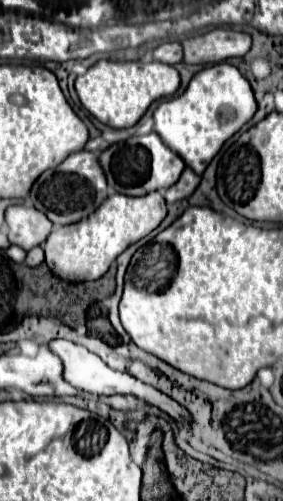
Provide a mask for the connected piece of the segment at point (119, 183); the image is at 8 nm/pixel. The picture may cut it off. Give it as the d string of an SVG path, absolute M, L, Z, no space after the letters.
M156 133L132 135L124 143L110 145L100 155L100 165L106 173L108 185L122 195L146 195L156 189L168 189L178 181L186 163L174 151L170 151Z

